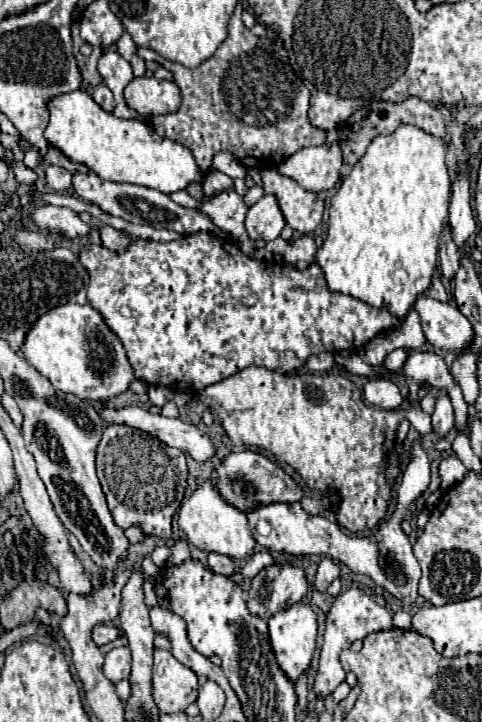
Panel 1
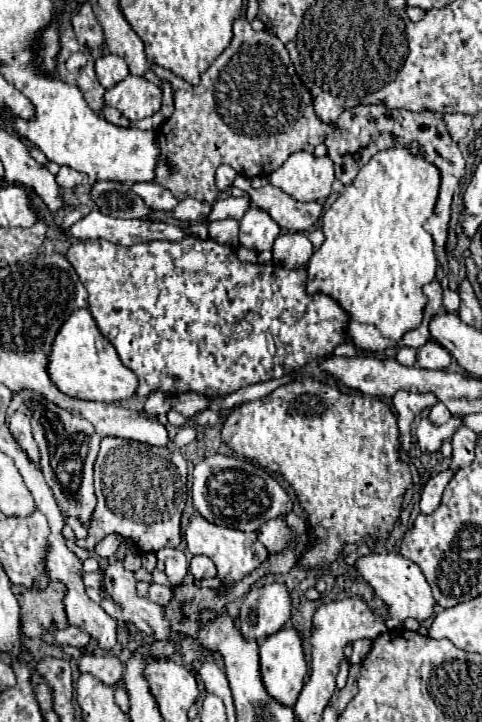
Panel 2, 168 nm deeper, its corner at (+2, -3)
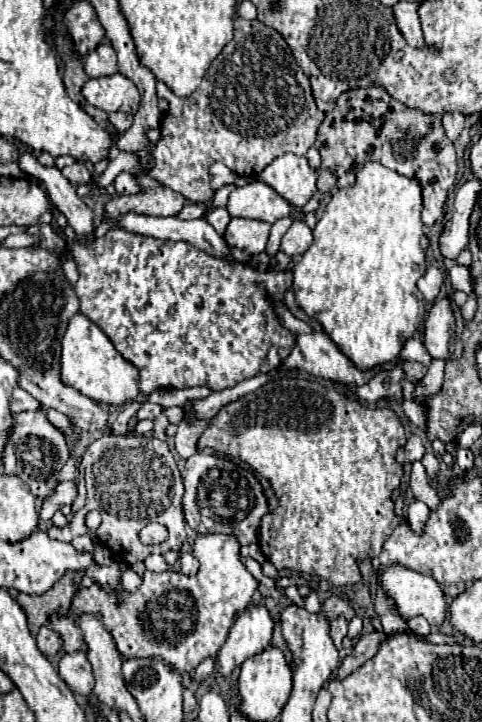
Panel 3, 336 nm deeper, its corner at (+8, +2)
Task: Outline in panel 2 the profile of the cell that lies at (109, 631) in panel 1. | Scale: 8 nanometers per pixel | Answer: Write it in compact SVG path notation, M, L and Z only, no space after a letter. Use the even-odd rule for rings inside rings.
M68 626L64 630L56 630L54 636L60 644L68 644L68 646L76 646L76 648L84 648L90 640L90 636L84 634L84 630L80 630L78 626Z

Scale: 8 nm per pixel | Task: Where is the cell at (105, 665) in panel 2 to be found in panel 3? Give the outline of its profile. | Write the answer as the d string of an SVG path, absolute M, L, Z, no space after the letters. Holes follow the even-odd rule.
M82 651L64 653L58 663L58 673L76 695L88 697L92 693L94 675L92 675L90 661L86 659L86 653L82 653Z

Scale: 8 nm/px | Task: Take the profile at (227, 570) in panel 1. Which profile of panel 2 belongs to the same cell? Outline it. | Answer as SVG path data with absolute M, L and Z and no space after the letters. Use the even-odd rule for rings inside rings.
M194 556L192 562L190 562L190 572L198 580L202 580L202 578L214 578L216 576L216 566L206 556Z

